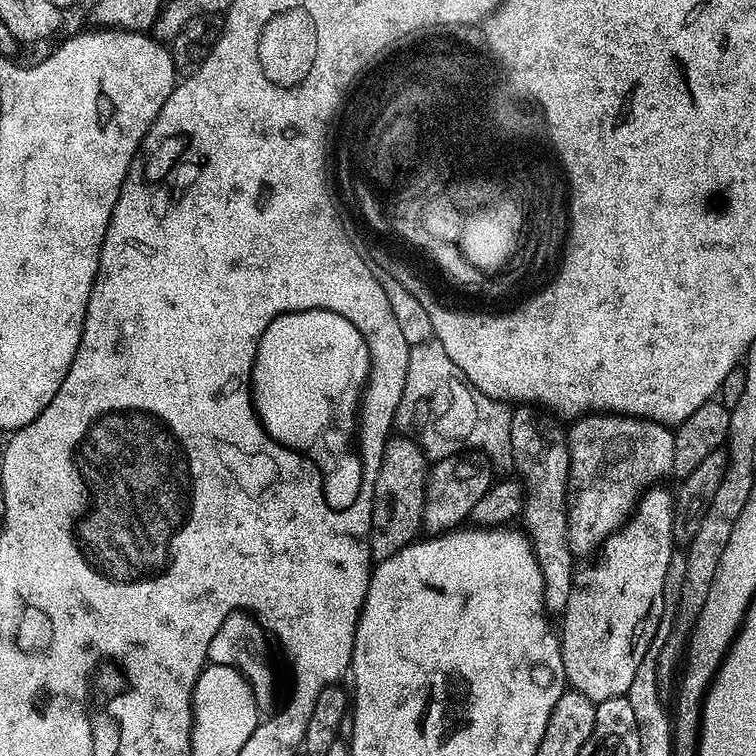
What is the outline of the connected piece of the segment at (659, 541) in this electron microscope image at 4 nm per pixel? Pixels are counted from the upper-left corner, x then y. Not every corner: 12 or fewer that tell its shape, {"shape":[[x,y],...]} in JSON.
{"shape":[[649,489],[558,628],[567,687],[627,696],[665,619],[673,493]]}

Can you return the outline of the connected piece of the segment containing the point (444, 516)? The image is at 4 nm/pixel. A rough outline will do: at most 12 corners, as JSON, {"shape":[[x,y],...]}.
{"shape":[[483,458],[431,465],[422,528],[459,529],[494,483]]}

